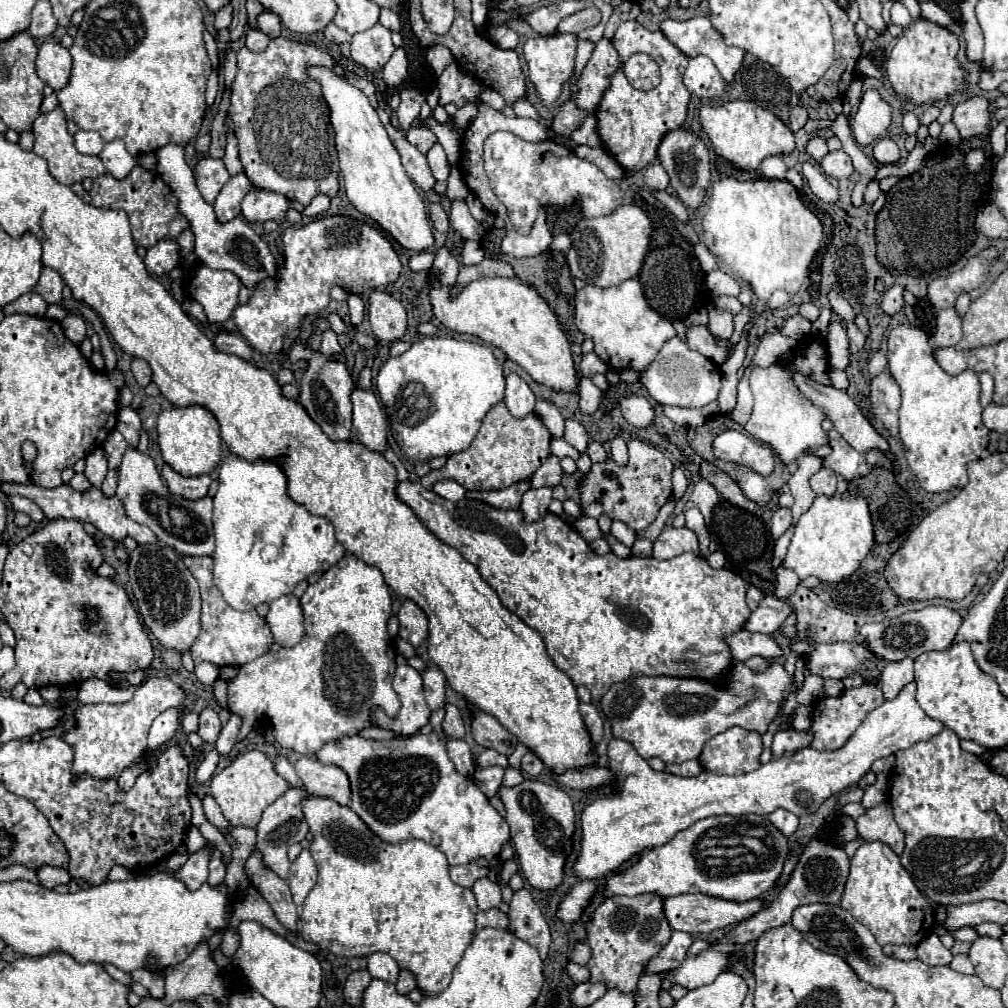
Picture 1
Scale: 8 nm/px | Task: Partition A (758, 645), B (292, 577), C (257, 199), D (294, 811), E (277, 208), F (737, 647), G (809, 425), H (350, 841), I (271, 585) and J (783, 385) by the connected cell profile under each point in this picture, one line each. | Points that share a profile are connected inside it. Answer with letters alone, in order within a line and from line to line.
A F
B I
C E
D
G J
H

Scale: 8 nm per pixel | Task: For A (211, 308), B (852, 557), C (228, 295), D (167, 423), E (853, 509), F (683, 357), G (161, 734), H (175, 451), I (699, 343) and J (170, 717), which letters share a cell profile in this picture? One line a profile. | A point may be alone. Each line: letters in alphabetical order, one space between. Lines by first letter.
A C
B E
D H
F
G J
I

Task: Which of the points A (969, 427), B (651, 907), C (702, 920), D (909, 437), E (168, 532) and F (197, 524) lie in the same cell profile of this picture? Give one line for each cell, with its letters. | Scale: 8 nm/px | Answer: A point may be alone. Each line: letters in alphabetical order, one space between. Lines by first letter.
A D
B
C
E F

